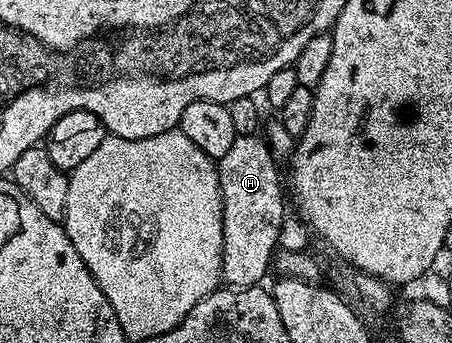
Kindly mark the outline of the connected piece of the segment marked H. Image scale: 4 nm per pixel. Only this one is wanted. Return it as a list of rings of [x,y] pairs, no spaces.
[[[241,133],[236,137],[234,144],[230,144],[230,149],[226,151],[226,156],[219,158],[216,168],[222,196],[222,278],[232,288],[258,286],[265,281],[263,278],[267,276],[268,268],[270,272],[274,255],[281,245],[280,229],[284,226],[286,190],[280,187],[280,170],[276,167],[278,158],[267,141],[259,133],[256,134]]]

